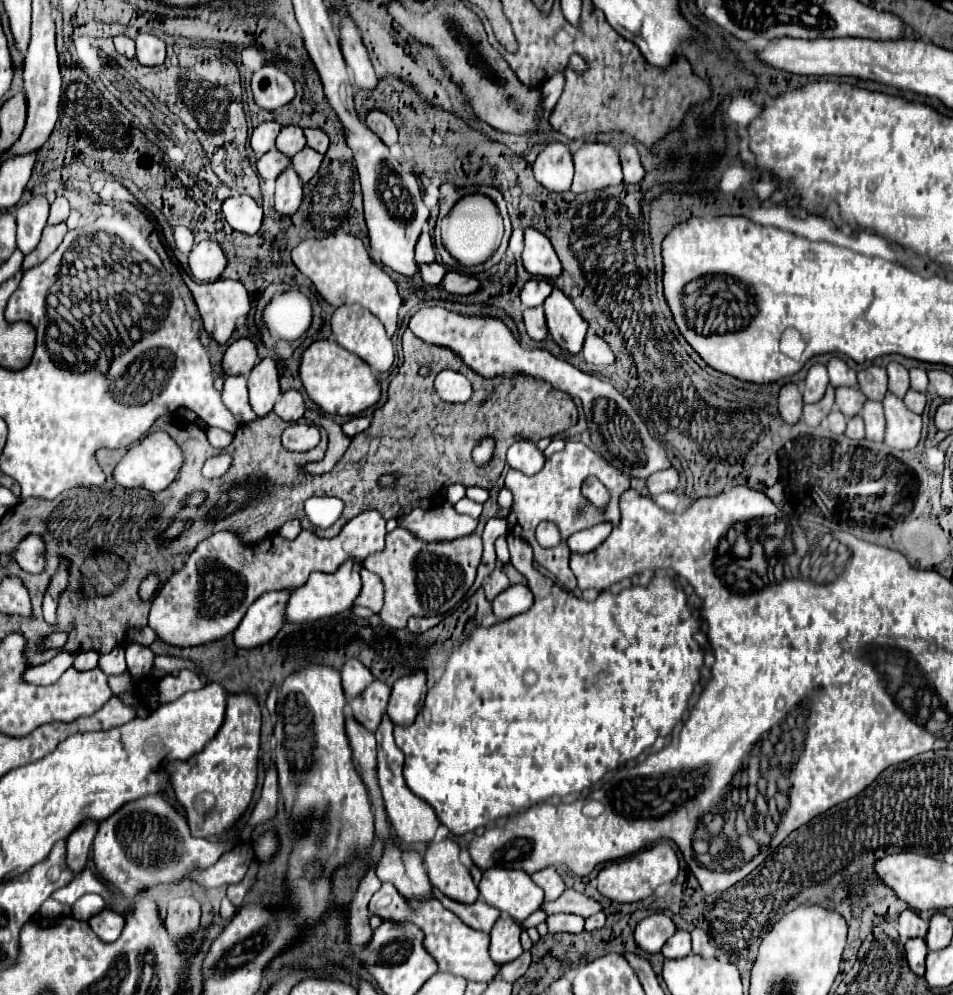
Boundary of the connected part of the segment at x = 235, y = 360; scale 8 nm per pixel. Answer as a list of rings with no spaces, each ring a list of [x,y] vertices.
[[[238,339],[226,349],[222,367],[226,375],[248,375],[256,363],[258,363],[256,343],[250,339]]]

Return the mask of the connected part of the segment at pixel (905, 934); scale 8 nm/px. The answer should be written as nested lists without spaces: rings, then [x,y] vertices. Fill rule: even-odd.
[[[906,909],[900,913],[898,917],[898,933],[902,937],[902,941],[908,941],[912,937],[926,937],[926,931],[928,931],[928,921],[912,911],[912,909]]]

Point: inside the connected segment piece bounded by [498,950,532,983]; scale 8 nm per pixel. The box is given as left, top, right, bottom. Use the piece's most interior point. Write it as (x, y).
(515, 969)

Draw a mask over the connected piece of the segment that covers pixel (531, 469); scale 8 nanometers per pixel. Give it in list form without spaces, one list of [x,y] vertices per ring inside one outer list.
[[[514,443],[506,455],[508,467],[522,471],[524,475],[536,475],[544,467],[544,453],[538,451],[536,443]]]

